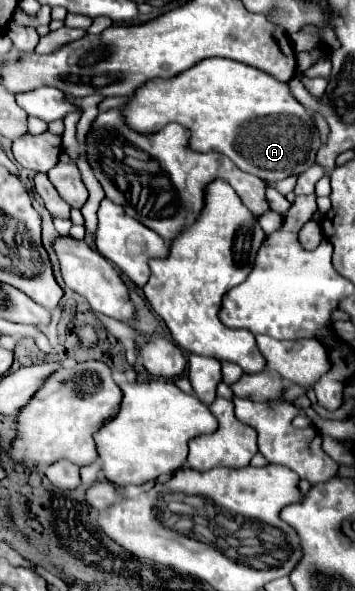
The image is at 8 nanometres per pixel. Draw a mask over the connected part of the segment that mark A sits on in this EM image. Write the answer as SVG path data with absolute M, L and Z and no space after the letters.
M211 57L195 63L195 67L181 71L171 79L149 79L129 101L121 107L121 115L129 129L153 135L169 123L179 123L189 129L189 149L197 153L217 151L227 155L241 171L251 173L269 183L281 181L289 175L301 175L315 163L315 153L321 147L317 127L311 119L311 113L291 95L289 85L273 79L271 75L249 67L245 63L229 61L223 57Z

